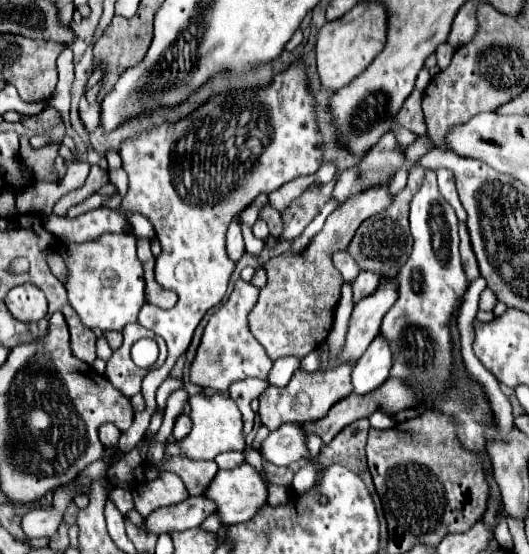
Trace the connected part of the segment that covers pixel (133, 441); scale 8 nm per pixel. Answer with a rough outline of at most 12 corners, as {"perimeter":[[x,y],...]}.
{"perimeter":[[303,61],[211,95],[119,147],[161,241],[173,309],[137,323],[167,343],[147,409],[227,293],[225,233],[259,193],[323,163]]}

